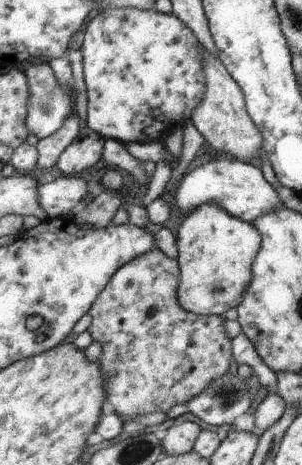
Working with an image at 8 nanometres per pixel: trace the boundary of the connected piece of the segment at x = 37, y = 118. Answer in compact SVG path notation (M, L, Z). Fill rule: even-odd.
M36 61L26 67L24 74L28 79L30 98L29 98L29 113L26 117L26 126L30 133L43 141L48 135L55 133L59 127L64 124L64 121L76 112L73 110L74 99L71 86L59 87L55 73L49 63Z

